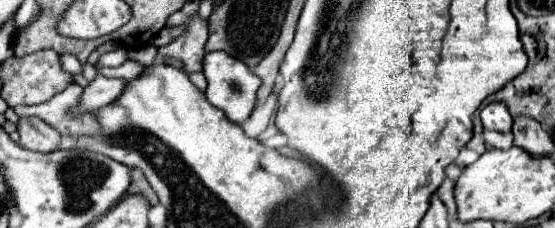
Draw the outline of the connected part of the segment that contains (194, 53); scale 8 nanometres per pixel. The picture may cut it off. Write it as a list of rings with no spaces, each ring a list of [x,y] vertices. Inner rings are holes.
[[[196,16],[192,22],[186,22],[186,26],[188,32],[184,36],[172,40],[164,48],[158,48],[158,62],[162,62],[164,58],[176,58],[184,64],[182,72],[202,72],[202,62],[206,56],[204,46],[208,40],[208,22]]]

